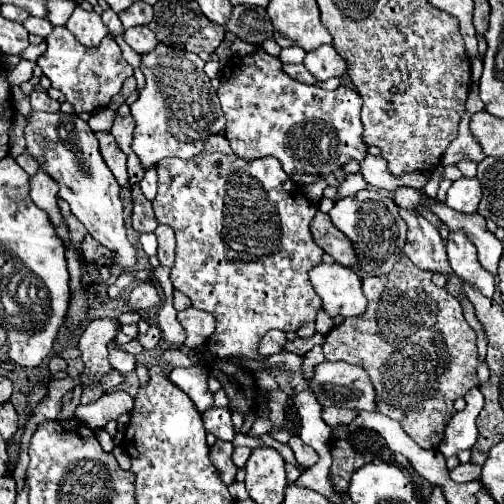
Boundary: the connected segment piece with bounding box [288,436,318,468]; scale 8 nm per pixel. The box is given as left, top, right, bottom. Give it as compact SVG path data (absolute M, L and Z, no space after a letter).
M292 436L288 440L288 446L292 448L298 464L302 464L304 468L310 468L310 466L314 466L318 462L318 454L314 452L314 448L310 448L308 444L304 444L298 436Z

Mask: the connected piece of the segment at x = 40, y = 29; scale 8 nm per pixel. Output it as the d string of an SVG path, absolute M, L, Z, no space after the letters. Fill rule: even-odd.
M30 16L30 18L24 20L24 26L26 26L26 30L28 30L30 34L42 36L42 38L46 38L46 36L52 32L52 24L50 24L48 20L44 20L44 18L34 18L34 16Z

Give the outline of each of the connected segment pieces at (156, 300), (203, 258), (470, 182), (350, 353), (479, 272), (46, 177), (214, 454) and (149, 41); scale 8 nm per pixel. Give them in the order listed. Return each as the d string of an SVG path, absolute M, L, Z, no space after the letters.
M142 282L132 290L132 298L130 298L132 310L146 312L150 308L158 308L160 304L162 304L162 298L160 298L158 290L150 282Z
M212 134L206 142L204 142L204 150L190 158L190 160L160 160L160 164L156 166L156 174L158 174L158 194L152 202L152 208L154 208L154 214L156 214L156 220L162 222L162 224L168 224L174 234L176 234L176 260L174 260L174 266L172 266L172 284L176 290L184 292L190 300L192 300L192 306L198 308L198 310L206 310L210 312L214 318L216 318L216 330L214 334L208 338L208 342L204 344L204 348L208 348L208 352L212 354L214 362L208 366L208 372L212 376L218 378L218 382L222 384L222 388L226 390L228 394L228 400L230 400L230 410L238 408L242 414L250 412L252 406L254 406L254 396L256 396L256 388L254 388L254 376L248 368L244 368L242 364L236 364L236 358L240 356L248 356L252 360L256 360L260 354L258 354L258 344L262 340L262 336L276 328L276 330L282 330L282 332L292 332L292 330L298 330L302 324L306 322L314 322L316 320L316 314L322 306L320 302L320 296L314 292L312 284L310 284L310 278L308 278L308 272L322 262L322 250L320 246L314 244L312 236L310 236L310 220L314 218L314 214L318 212L318 204L308 200L304 194L302 194L302 188L298 184L294 184L294 180L280 168L280 162L274 160L274 158L258 158L258 160L242 160L238 156L234 156L228 140L222 136L222 134Z
M462 176L462 178L454 180L452 186L448 188L446 204L452 210L472 214L478 210L480 196L482 196L482 190L480 190L478 178L466 178L466 176Z
M404 252L386 276L368 276L362 280L368 308L364 316L346 318L340 326L332 328L326 336L324 358L334 362L342 360L348 364L362 366L376 388L378 410L392 420L398 420L404 432L422 448L438 448L444 438L448 420L454 416L454 400L464 396L470 388L478 386L476 366L476 334L466 324L458 300L444 288L432 284L432 272L414 266Z
M452 230L448 238L448 258L452 270L470 284L476 284L476 288L488 298L494 294L494 278L480 268L480 262L476 258L476 248L470 242L470 238L462 230Z
M38 168L38 172L30 180L30 186L32 186L30 198L34 200L34 204L48 212L50 220L54 222L54 226L58 230L58 236L64 242L68 242L68 230L66 230L66 224L64 224L64 220L60 216L60 210L58 210L58 204L56 204L58 184L50 178L50 174L44 168Z
M216 440L216 444L210 448L210 460L216 466L216 470L220 472L220 478L226 486L230 486L234 482L236 470L238 470L232 462L232 452L234 452L234 446L228 442L222 442L222 440Z
M136 26L128 28L128 34L124 34L124 40L138 52L138 54L148 54L158 46L158 40L154 32L148 26Z

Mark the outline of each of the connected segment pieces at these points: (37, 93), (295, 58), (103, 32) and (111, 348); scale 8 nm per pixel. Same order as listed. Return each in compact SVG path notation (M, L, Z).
M34 90L30 94L30 102L34 110L44 110L44 112L60 112L60 104L52 100L44 90Z
M282 48L280 52L280 60L288 62L288 64L300 64L304 60L304 50L302 48Z
M76 6L74 14L68 20L68 30L76 36L76 40L84 46L98 46L104 36L108 36L108 28L104 26L100 14L86 12Z
M110 342L110 344L108 344L108 352L110 352L110 354L108 354L108 362L110 362L110 366L112 366L114 370L118 370L118 372L122 372L122 374L128 374L128 372L134 370L136 358L134 358L132 354L124 352L122 348L118 348L118 344Z

